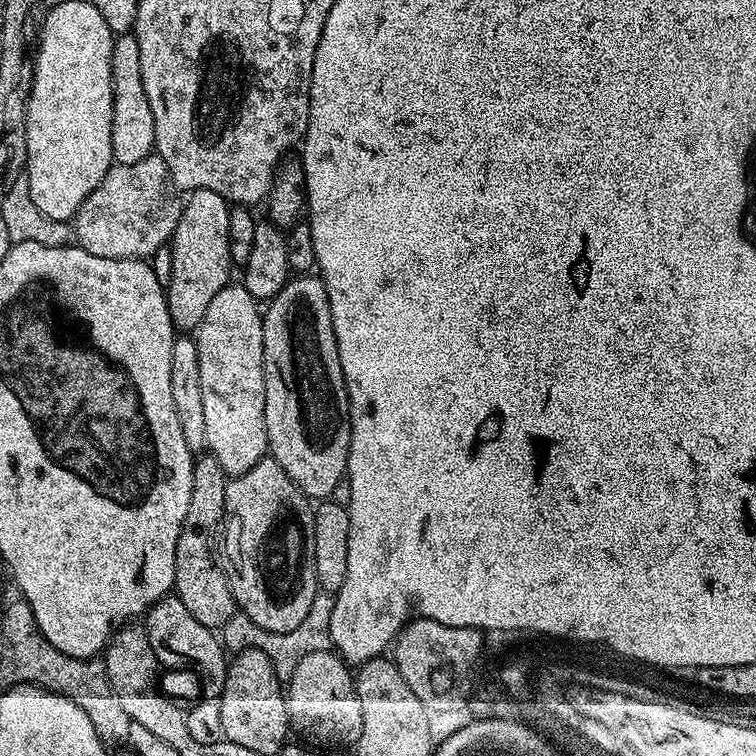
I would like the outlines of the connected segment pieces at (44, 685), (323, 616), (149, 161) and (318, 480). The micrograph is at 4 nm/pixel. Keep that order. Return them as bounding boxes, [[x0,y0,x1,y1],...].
[[20,633,132,741],[220,592,335,682],[74,154,181,260],[262,275,350,502]]

